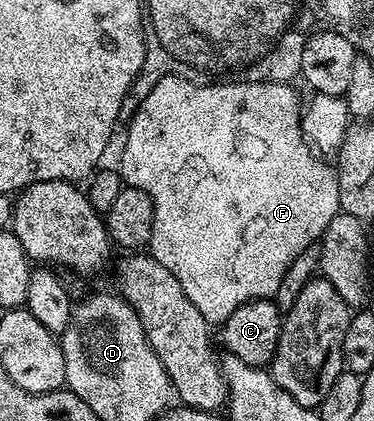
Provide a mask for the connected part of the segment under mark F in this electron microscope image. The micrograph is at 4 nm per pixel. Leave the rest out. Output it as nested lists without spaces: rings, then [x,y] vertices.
[[[169,74],[163,80],[159,80],[155,84],[155,88],[151,88],[151,92],[147,92],[147,96],[143,100],[143,104],[139,104],[135,116],[127,124],[129,135],[125,138],[125,147],[121,150],[121,166],[119,165],[119,173],[122,183],[127,186],[139,188],[139,192],[147,192],[147,196],[153,198],[153,207],[155,208],[155,220],[151,224],[151,240],[147,247],[148,253],[153,255],[155,260],[159,260],[159,264],[163,264],[163,268],[167,268],[167,272],[171,272],[171,276],[175,276],[175,280],[179,280],[179,284],[183,284],[183,292],[187,292],[187,300],[191,300],[191,304],[195,304],[195,308],[199,308],[199,312],[203,312],[205,319],[210,324],[220,324],[227,320],[227,316],[231,316],[231,312],[235,312],[235,308],[239,308],[248,302],[254,302],[257,298],[276,299],[279,292],[279,284],[283,281],[283,276],[287,272],[287,268],[291,268],[291,263],[295,260],[295,256],[299,256],[299,252],[303,252],[303,248],[314,245],[321,238],[327,224],[331,222],[331,218],[341,210],[339,204],[339,180],[337,179],[336,169],[332,165],[329,166],[324,157],[318,156],[313,147],[309,145],[309,141],[305,138],[305,133],[301,130],[301,111],[303,109],[302,99],[297,99],[297,94],[293,91],[294,87],[288,82],[268,82],[267,84],[223,84],[222,82],[214,82],[212,85],[204,85],[200,82],[189,82],[185,78],[177,75]]]

